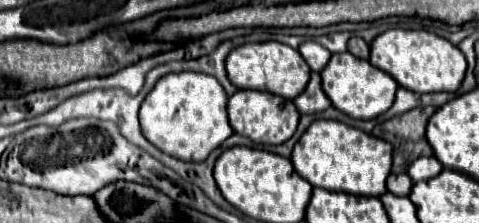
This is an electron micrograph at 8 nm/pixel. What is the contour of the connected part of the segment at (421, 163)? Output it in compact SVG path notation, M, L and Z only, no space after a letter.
M429 156L429 158L417 158L409 166L407 174L413 178L413 182L421 182L421 180L429 180L437 176L441 170L443 170L443 164L435 156Z

